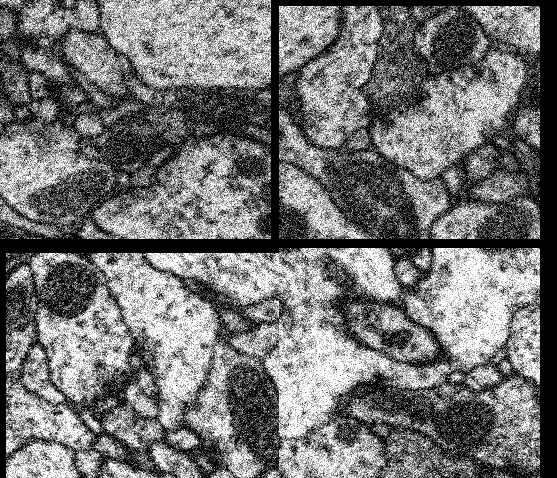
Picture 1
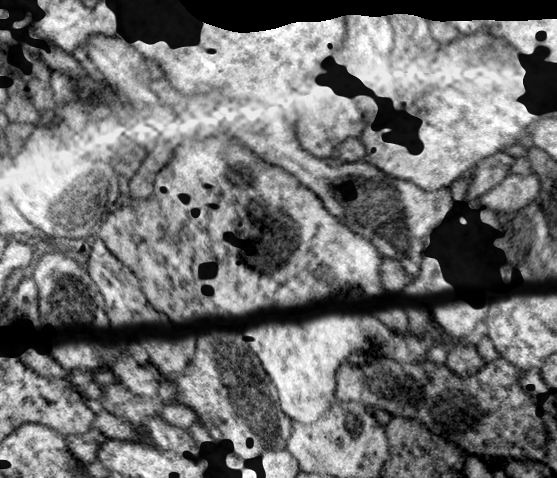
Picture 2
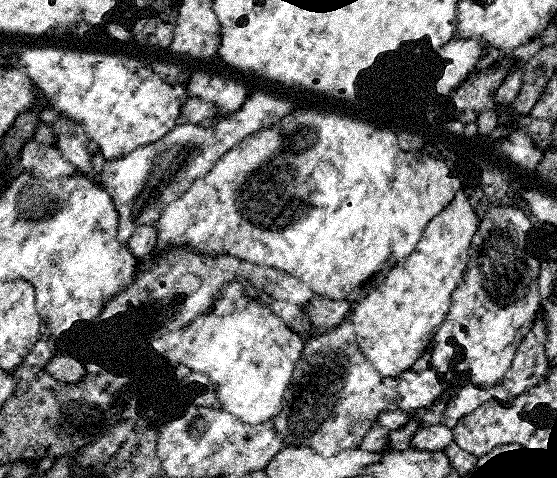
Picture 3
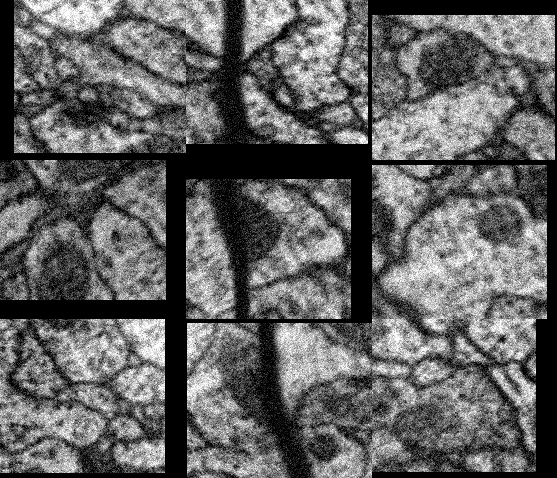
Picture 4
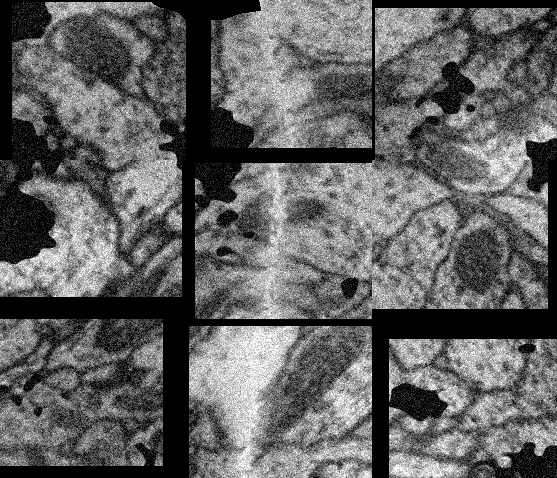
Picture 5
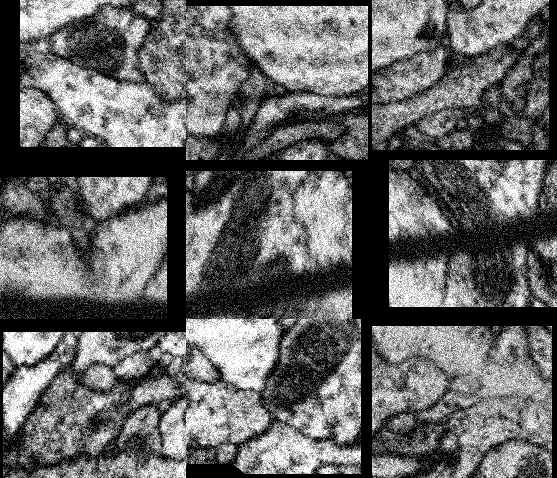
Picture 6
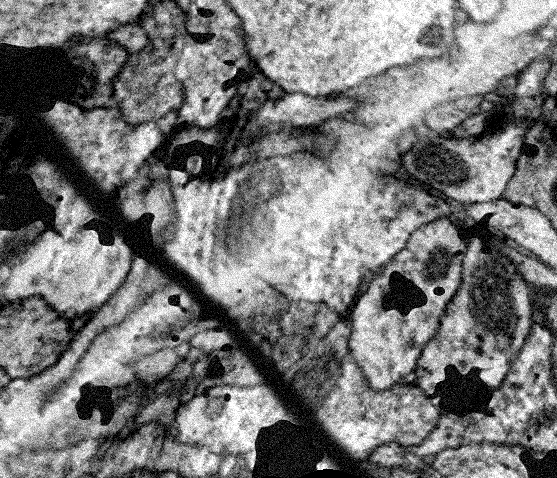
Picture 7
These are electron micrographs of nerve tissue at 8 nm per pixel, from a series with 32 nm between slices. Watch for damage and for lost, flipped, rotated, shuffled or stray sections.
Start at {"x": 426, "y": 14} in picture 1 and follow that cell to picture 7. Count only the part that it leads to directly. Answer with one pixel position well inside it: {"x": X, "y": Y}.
{"x": 131, "y": 36}

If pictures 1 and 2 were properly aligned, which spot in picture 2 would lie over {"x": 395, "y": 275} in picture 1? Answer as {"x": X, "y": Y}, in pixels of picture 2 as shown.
{"x": 381, "y": 273}

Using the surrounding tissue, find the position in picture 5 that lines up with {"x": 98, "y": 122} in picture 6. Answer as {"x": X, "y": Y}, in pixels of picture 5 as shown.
{"x": 95, "y": 128}

